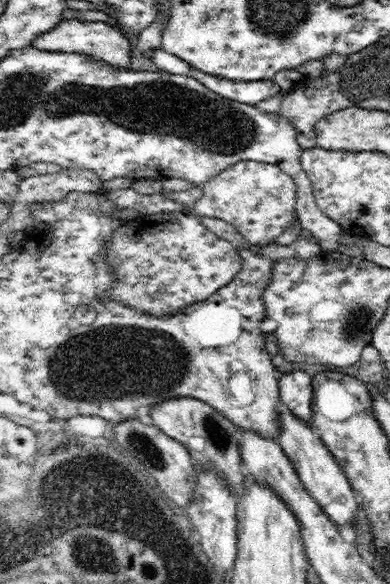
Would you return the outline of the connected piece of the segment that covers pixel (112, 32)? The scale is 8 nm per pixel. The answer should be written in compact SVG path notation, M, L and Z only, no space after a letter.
M74 18L62 20L51 31L40 35L31 46L41 51L88 54L94 60L104 61L118 69L130 69L134 40L114 23L100 21L82 21Z

